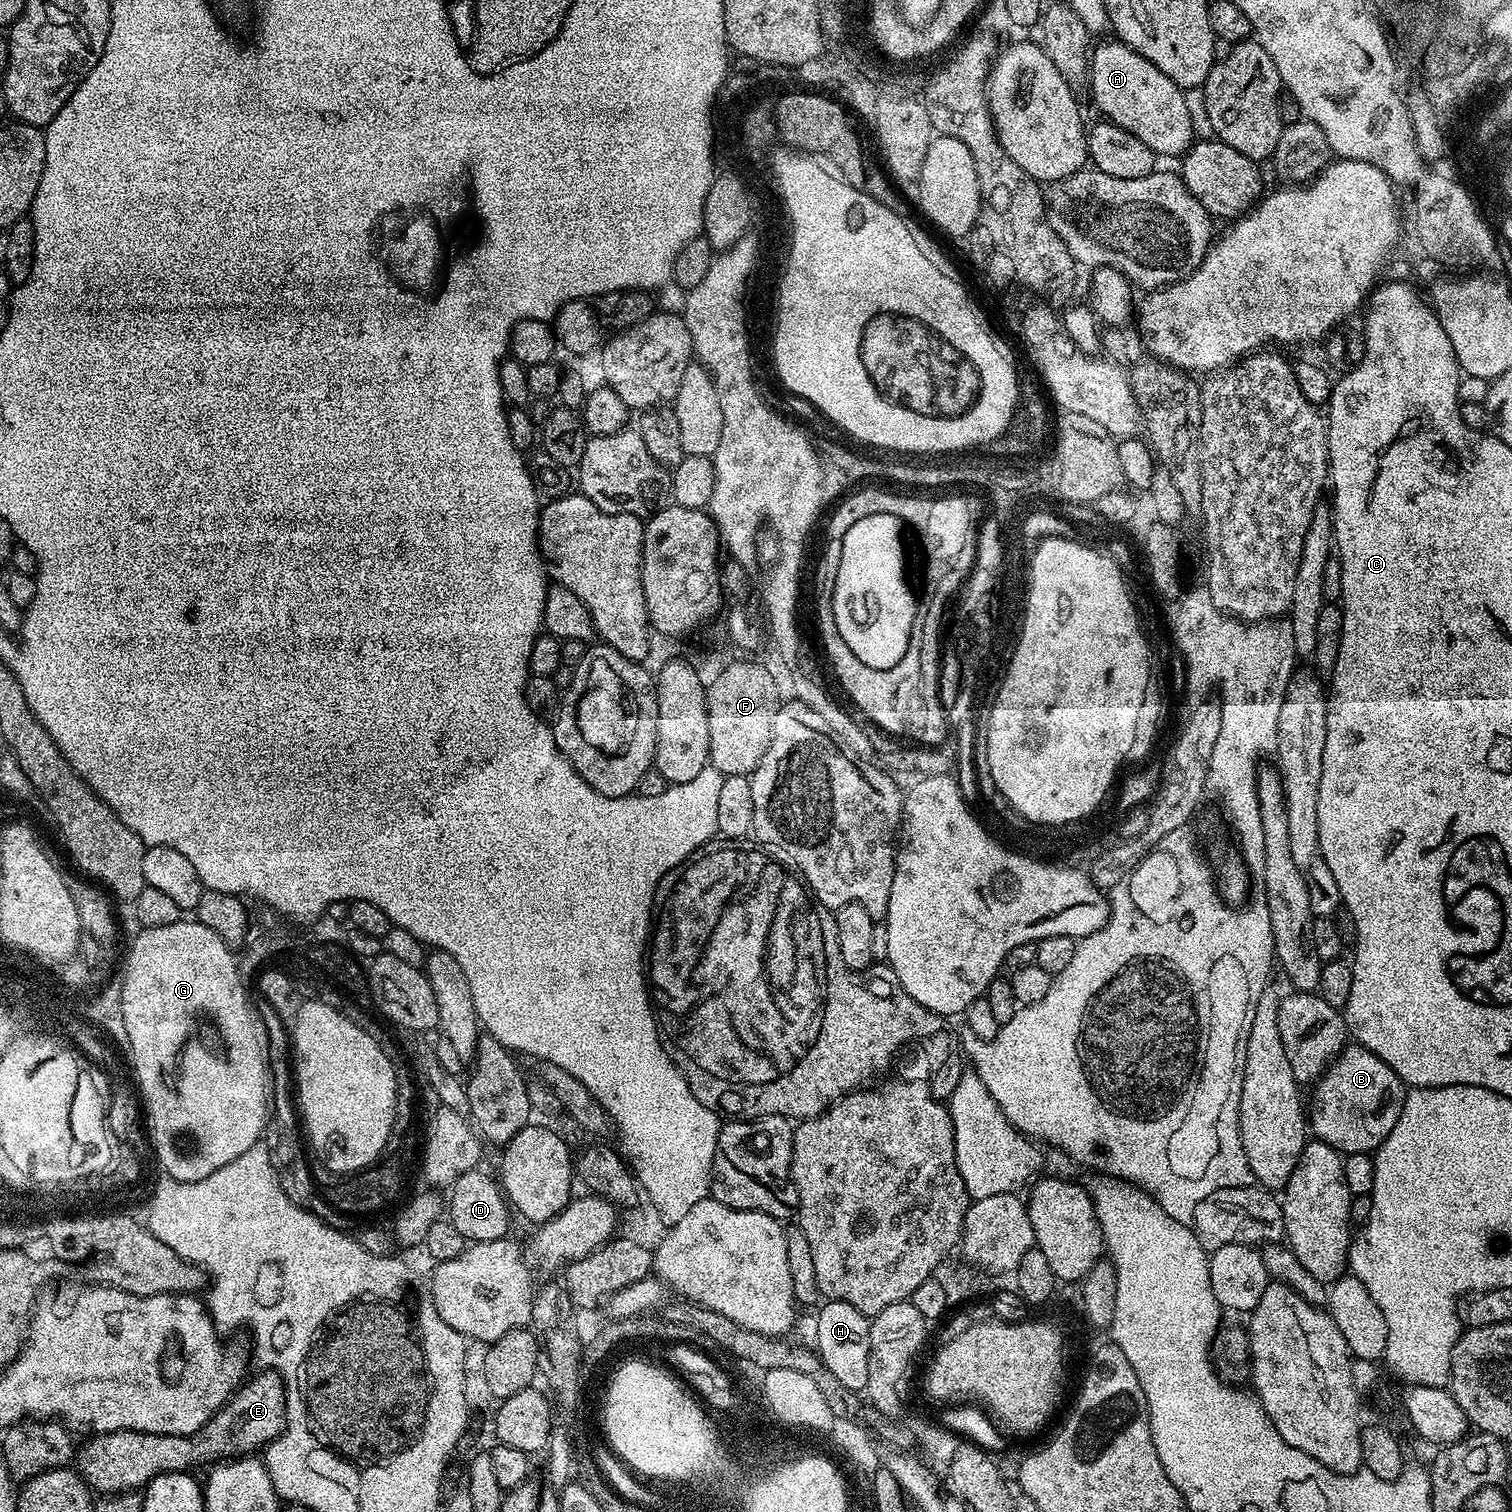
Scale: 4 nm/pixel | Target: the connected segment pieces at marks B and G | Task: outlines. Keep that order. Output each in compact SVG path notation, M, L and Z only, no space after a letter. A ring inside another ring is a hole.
M1349 1043L1315 1081L1310 1100L1310 1132L1337 1152L1375 1153L1386 1142L1394 1122L1402 1114L1406 1095L1404 1081L1370 1050Z
M182 918L170 926L145 928L137 931L132 938L136 948L132 951L132 961L128 972L128 984L125 985L124 1012L128 1022L129 1035L132 1036L132 1047L127 1055L136 1052L136 1062L130 1066L130 1072L136 1075L136 1084L140 1087L140 1096L144 1099L144 1112L148 1115L148 1136L152 1139L152 1148L156 1151L156 1160L164 1167L164 1176L174 1178L178 1182L198 1182L202 1178L210 1178L214 1170L221 1169L224 1160L232 1160L236 1152L244 1152L252 1140L256 1140L256 1132L260 1132L260 1124L264 1124L264 1047L268 1043L266 1026L261 1018L257 1005L252 1004L248 992L244 989L245 977L240 973L237 957L232 957L233 949L214 930L202 926L195 918Z

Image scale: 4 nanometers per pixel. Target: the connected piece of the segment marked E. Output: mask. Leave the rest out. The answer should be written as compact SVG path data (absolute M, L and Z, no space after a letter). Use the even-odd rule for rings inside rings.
M275 1370L267 1371L249 1375L228 1397L227 1404L193 1436L159 1436L145 1432L96 1434L79 1445L75 1467L93 1493L132 1494L163 1472L188 1472L196 1470L192 1468L199 1464L212 1466L229 1458L259 1453L283 1434L288 1422L285 1377Z

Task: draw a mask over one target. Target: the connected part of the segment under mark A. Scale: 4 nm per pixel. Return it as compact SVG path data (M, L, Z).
M1109 38L1105 44L1098 45L1097 43L1091 49L1086 84L1088 88L1092 87L1092 100L1096 103L1097 110L1105 112L1108 115L1105 117L1122 130L1130 130L1130 134L1142 138L1142 142L1146 142L1146 146L1150 146L1150 150L1155 152L1157 157L1176 156L1176 158L1180 158L1192 147L1194 133L1190 110L1186 106L1184 97L1185 89L1170 82L1170 78L1166 78L1166 74L1162 74L1162 70L1158 70L1158 66L1154 66L1154 62L1146 62L1146 58L1142 58L1142 54L1130 50L1130 46L1121 44L1115 38Z

